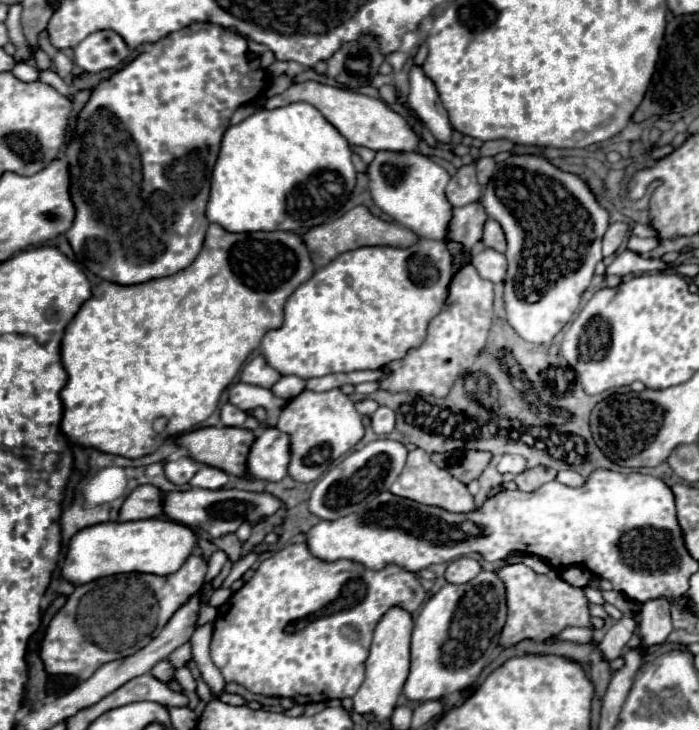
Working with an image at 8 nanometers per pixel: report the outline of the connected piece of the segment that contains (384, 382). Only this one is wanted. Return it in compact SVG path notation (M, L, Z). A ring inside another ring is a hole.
M467 263L465 267L461 267L457 271L457 275L451 283L451 291L449 291L449 297L445 301L445 307L429 323L425 343L419 349L411 349L405 359L385 365L385 369L391 371L391 375L381 379L379 387L387 389L387 391L421 391L421 393L429 393L429 395L435 395L435 397L445 397L449 393L449 389L453 387L453 383L457 381L459 373L469 371L475 357L485 347L485 341L487 341L487 335L489 335L489 329L491 329L491 319L493 319L493 283L479 277L477 269L471 263Z

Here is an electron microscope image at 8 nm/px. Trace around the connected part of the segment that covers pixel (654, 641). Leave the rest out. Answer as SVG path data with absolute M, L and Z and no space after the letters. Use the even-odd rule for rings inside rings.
M665 599L643 603L639 613L639 635L643 639L643 647L665 643L671 631L673 631L673 625L671 625L669 603Z

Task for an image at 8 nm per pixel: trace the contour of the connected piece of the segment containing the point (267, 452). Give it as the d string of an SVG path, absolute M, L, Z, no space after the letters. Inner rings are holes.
M265 427L253 441L245 475L261 481L281 481L289 465L289 435L277 427Z

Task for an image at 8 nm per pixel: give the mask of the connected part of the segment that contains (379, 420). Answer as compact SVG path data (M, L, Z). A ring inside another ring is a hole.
M379 407L373 415L371 415L371 427L377 435L387 435L393 431L395 427L395 413L389 407Z

